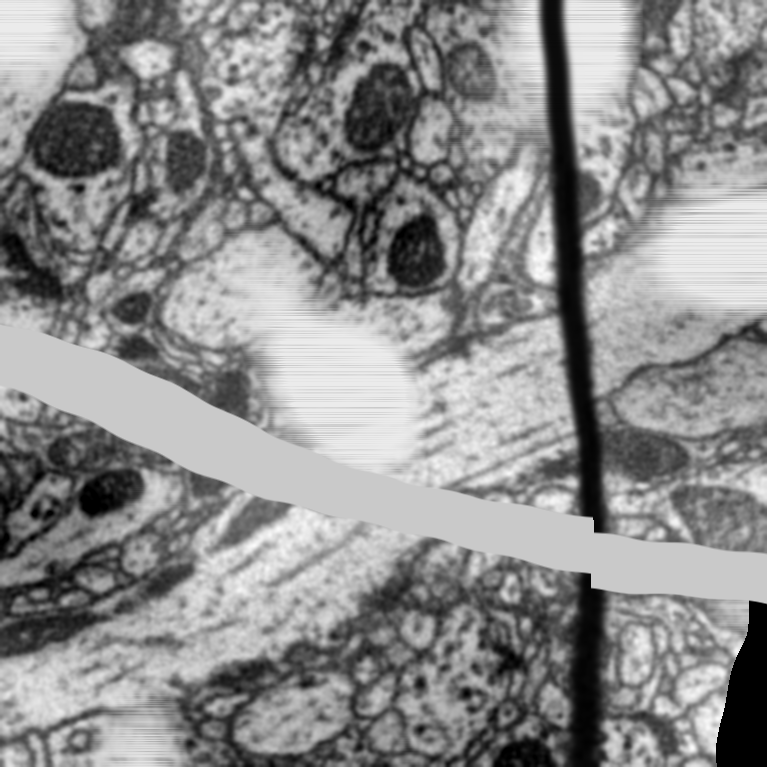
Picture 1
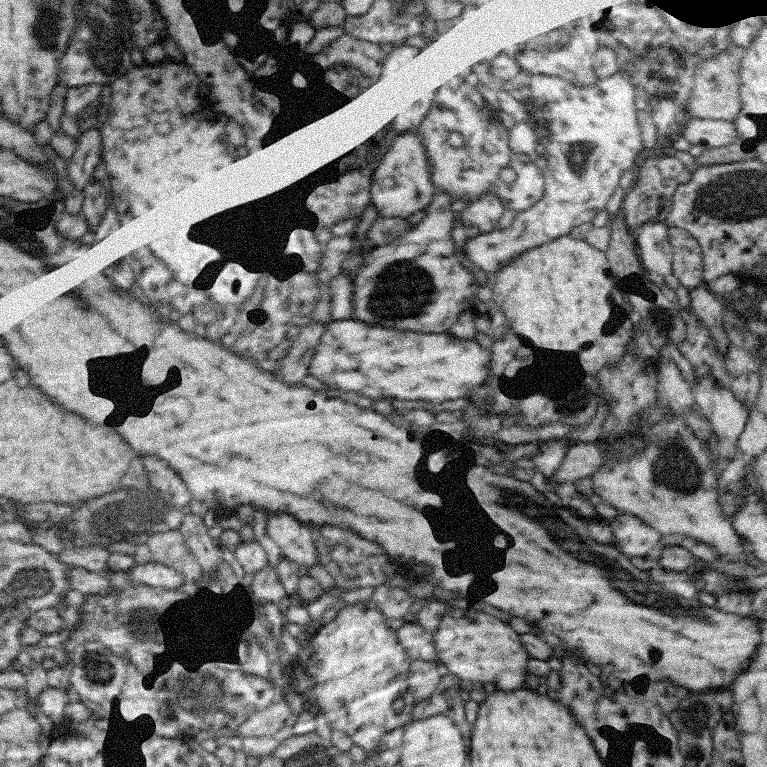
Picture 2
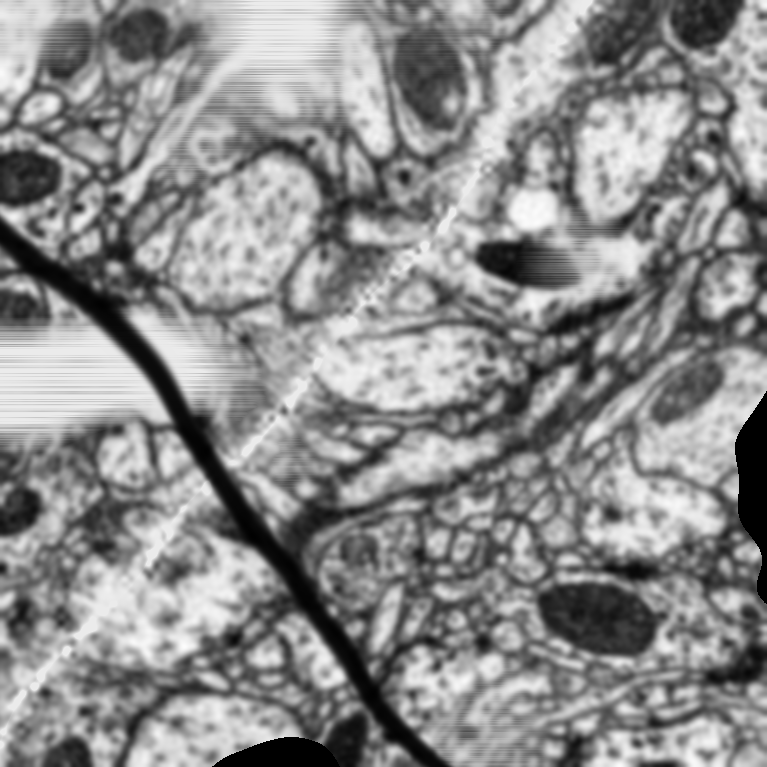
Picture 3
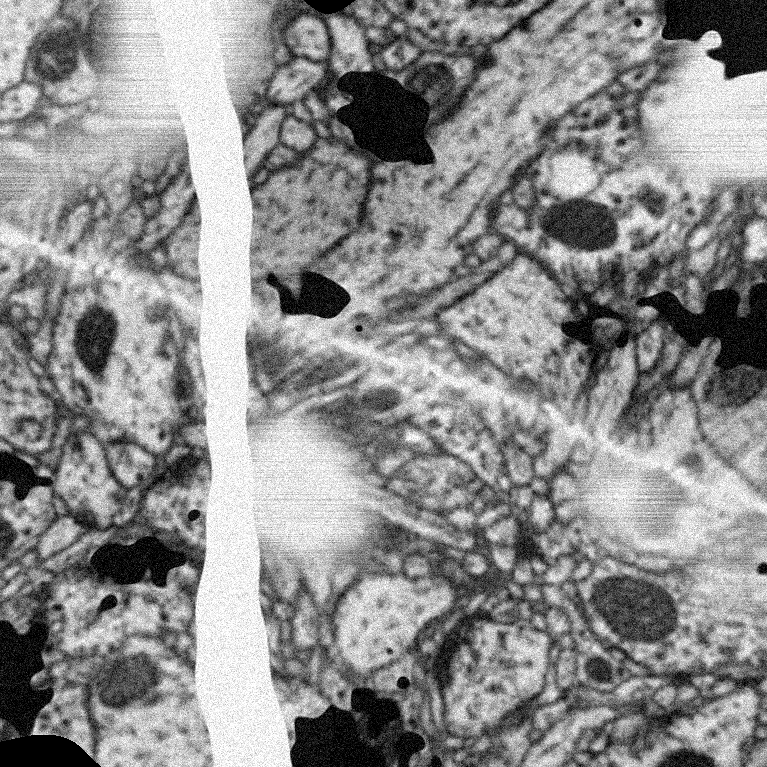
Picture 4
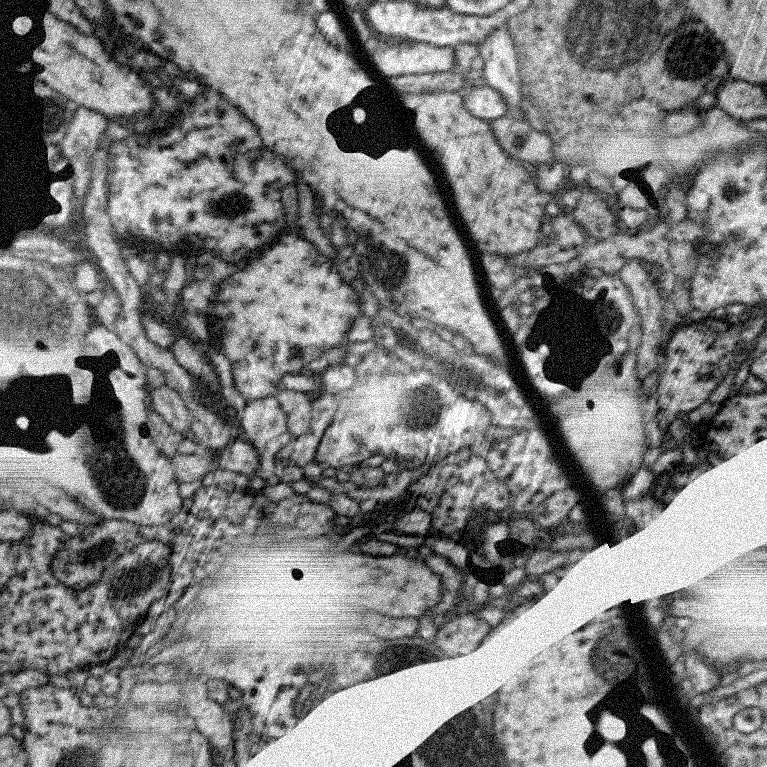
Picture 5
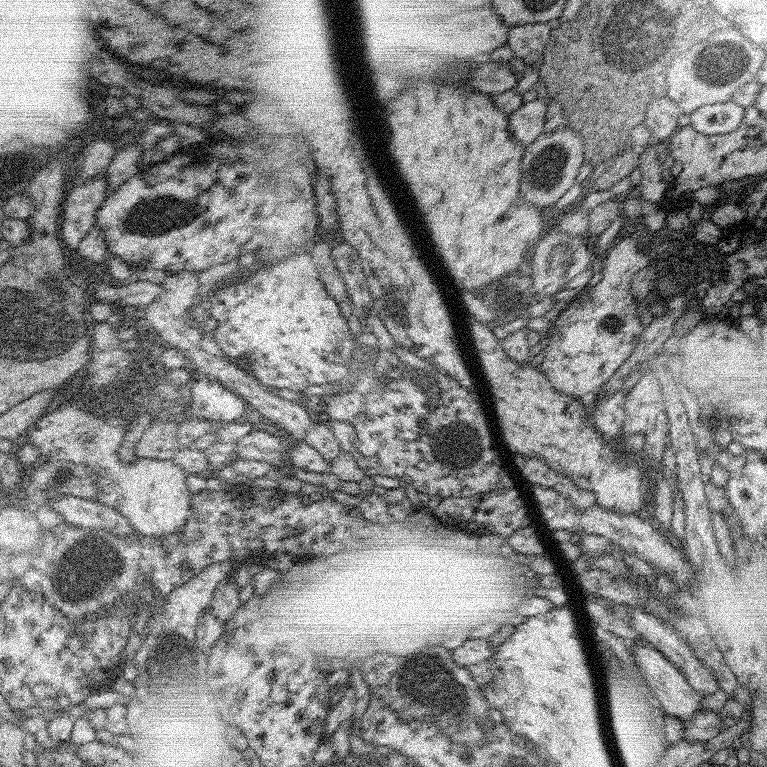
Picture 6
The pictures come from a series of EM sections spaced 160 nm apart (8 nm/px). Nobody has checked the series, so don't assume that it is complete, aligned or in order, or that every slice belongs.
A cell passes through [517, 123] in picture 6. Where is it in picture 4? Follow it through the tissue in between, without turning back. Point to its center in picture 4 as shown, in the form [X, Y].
[295, 134]

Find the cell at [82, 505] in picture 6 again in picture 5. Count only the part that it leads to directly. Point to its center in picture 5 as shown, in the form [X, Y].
[71, 509]

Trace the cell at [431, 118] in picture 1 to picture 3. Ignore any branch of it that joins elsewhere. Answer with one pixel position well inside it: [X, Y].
[361, 93]

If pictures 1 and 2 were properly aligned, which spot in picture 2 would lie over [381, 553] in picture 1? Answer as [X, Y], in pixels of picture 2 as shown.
[403, 545]

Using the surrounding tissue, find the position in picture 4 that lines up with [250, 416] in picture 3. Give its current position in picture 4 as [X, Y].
[275, 371]

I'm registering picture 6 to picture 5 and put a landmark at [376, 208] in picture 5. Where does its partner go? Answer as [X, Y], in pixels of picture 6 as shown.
[394, 251]

